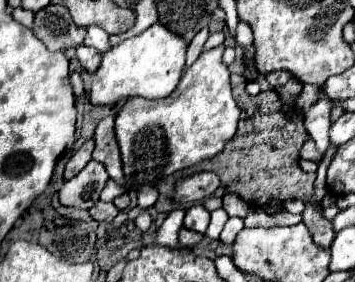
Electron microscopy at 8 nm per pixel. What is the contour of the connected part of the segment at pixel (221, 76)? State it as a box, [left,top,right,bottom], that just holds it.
[115,45,239,191]

